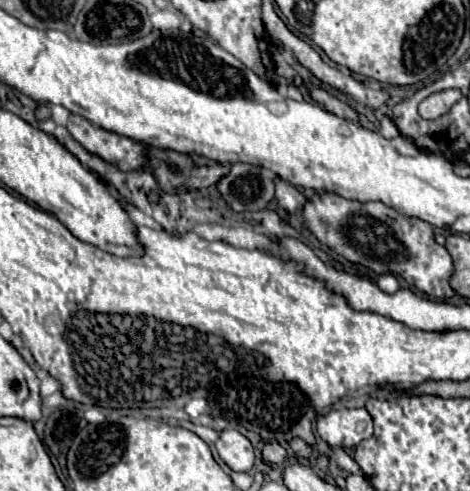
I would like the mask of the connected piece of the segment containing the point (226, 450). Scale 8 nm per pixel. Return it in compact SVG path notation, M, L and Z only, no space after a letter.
M223 431L219 441L215 443L219 457L233 469L233 471L251 471L255 449L251 441L241 435L239 431Z

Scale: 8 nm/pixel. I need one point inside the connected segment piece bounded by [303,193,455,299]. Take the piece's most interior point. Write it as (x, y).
(368, 233)

